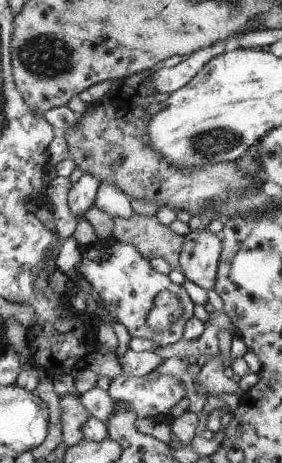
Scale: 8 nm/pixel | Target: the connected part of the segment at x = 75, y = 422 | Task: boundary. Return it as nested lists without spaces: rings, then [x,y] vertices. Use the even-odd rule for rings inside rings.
[[[76,393],[58,396],[61,425],[61,438],[68,447],[78,443],[83,437],[80,433],[81,425],[87,420],[88,415],[80,403]]]

